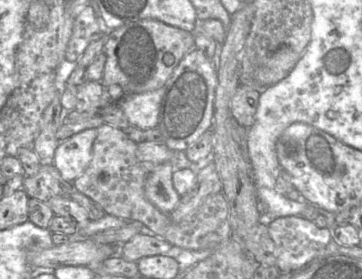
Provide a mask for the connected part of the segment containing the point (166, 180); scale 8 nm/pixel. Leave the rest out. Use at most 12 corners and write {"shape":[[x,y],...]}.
{"shape":[[173,163],[148,174],[146,198],[166,214],[182,197],[173,186]]}

